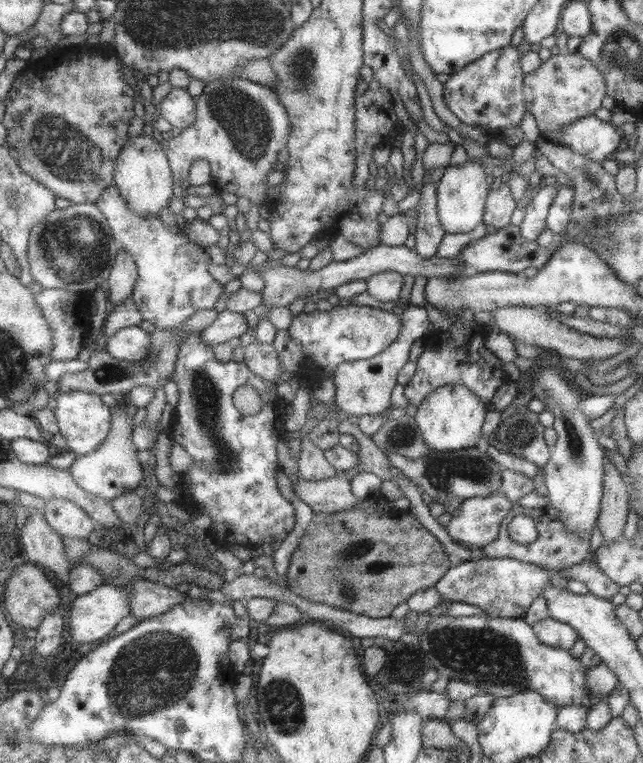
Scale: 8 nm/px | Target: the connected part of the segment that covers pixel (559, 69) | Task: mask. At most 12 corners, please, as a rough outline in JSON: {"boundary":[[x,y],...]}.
{"boundary":[[557,53],[524,74],[540,134],[593,115],[606,94],[590,60]]}

